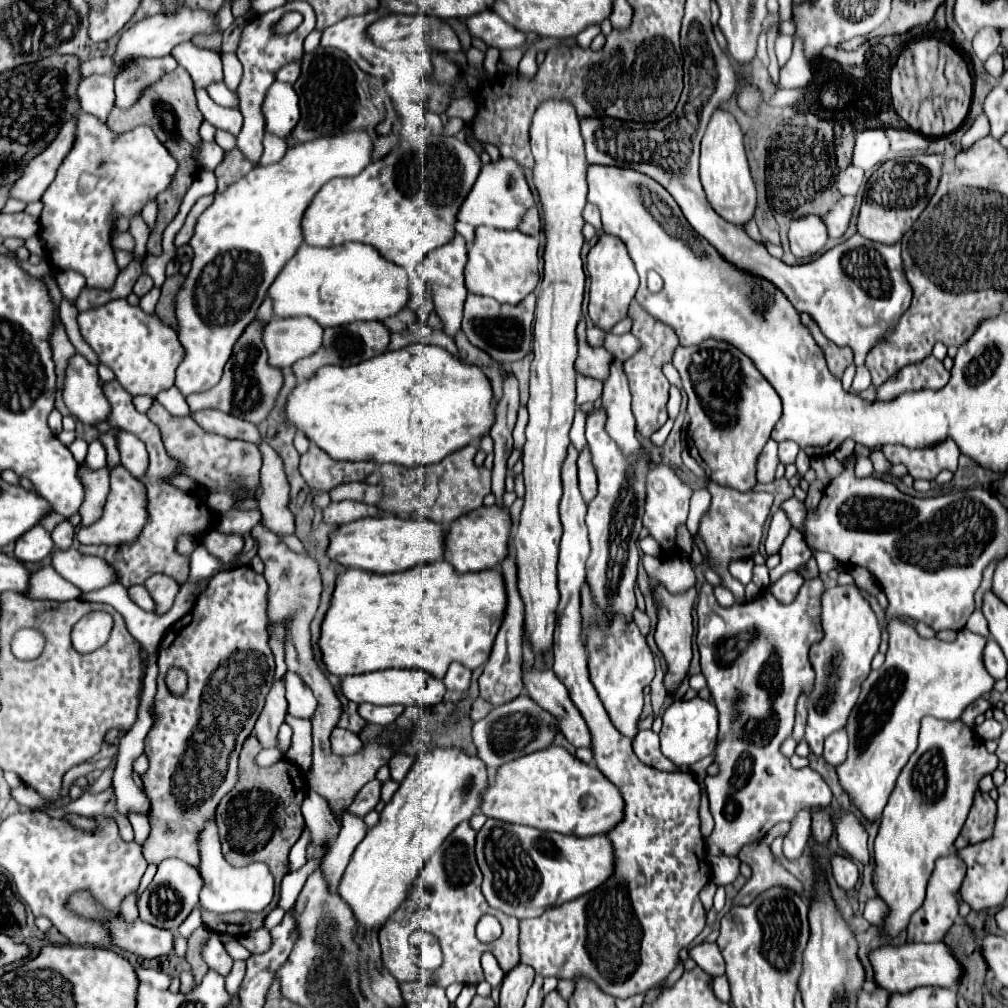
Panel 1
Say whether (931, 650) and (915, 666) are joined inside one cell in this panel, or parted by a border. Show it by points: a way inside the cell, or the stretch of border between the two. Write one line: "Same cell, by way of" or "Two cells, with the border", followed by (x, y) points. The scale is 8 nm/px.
Same cell, by way of (927, 663)

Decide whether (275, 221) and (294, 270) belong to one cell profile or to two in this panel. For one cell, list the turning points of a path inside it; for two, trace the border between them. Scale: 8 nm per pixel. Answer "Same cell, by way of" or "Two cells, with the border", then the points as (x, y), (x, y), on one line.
Two cells, with the border (267, 295), (268, 288), (270, 288), (272, 282), (278, 277), (287, 261), (294, 257), (298, 248), (304, 243)

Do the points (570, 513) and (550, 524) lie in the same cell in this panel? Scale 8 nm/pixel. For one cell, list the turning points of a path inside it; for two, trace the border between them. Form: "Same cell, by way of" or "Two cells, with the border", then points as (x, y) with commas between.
Two cells, with the border (557, 579), (559, 545), (563, 534), (563, 526), (559, 515), (559, 505), (563, 494), (561, 471), (566, 459)

